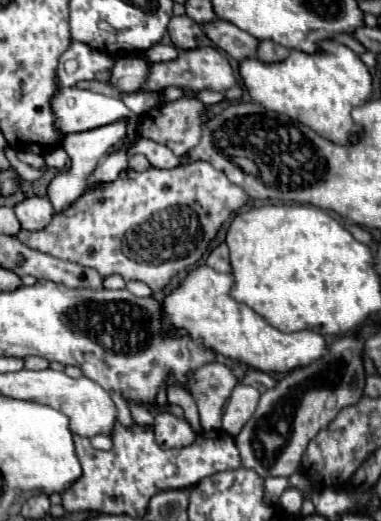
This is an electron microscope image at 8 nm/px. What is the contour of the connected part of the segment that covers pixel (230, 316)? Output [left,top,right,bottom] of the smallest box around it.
[163,265,329,373]

